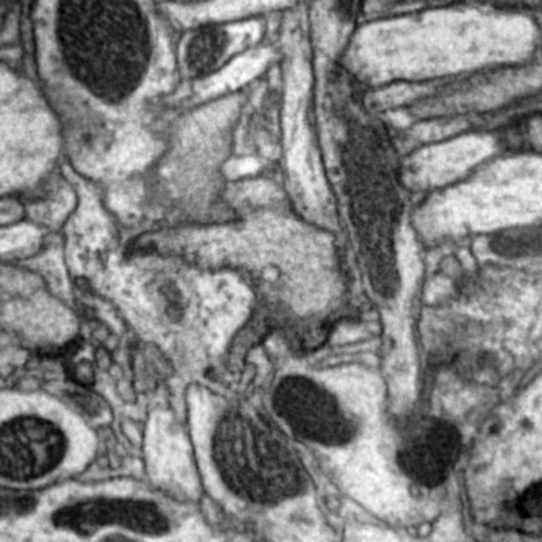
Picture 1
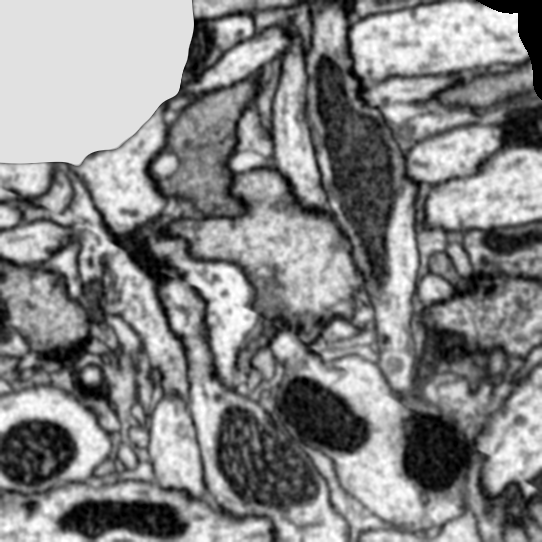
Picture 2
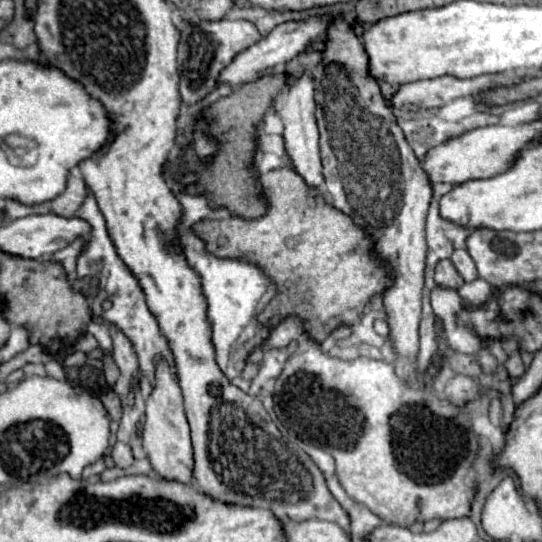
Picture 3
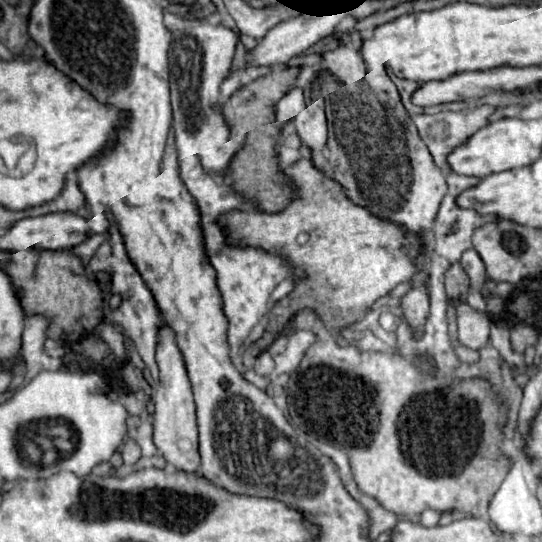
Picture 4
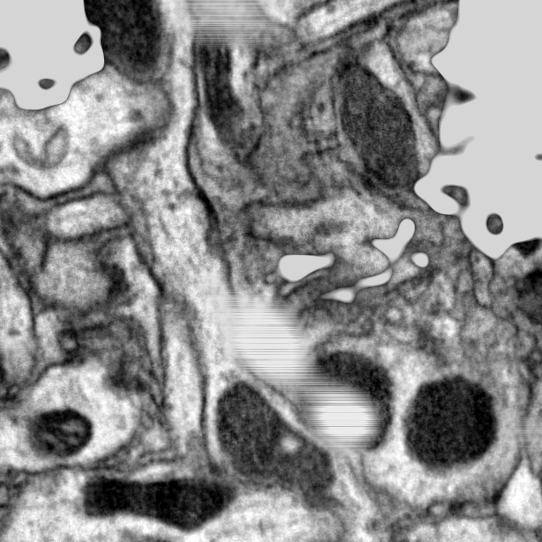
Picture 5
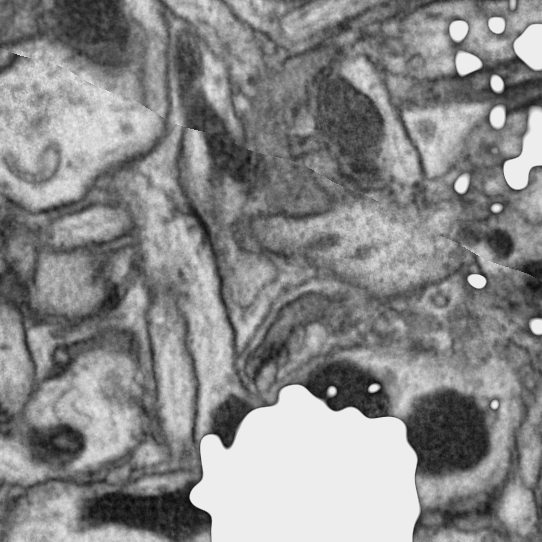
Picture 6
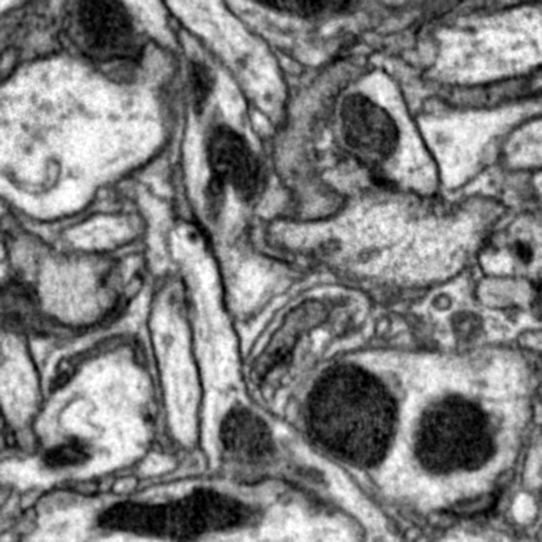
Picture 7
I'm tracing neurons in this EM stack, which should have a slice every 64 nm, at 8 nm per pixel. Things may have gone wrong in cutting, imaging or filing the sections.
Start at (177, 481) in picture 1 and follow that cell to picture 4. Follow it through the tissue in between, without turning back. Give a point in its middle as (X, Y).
(176, 434)

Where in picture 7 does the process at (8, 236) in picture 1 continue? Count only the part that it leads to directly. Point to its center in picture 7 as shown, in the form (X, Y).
(104, 232)

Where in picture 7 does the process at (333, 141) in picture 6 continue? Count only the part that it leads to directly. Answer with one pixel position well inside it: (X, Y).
(370, 119)

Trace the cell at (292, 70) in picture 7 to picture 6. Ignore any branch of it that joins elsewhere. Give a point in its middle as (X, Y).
(262, 41)

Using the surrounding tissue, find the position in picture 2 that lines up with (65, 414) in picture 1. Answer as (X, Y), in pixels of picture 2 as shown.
(72, 418)

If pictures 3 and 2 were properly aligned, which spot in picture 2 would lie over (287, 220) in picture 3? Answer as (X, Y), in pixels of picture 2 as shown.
(280, 216)

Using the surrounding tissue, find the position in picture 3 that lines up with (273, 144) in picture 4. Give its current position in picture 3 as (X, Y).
(264, 148)

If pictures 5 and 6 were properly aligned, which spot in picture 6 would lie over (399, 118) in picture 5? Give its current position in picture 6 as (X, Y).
(373, 123)

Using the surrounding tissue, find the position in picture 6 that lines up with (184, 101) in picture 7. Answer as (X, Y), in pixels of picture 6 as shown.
(168, 85)

